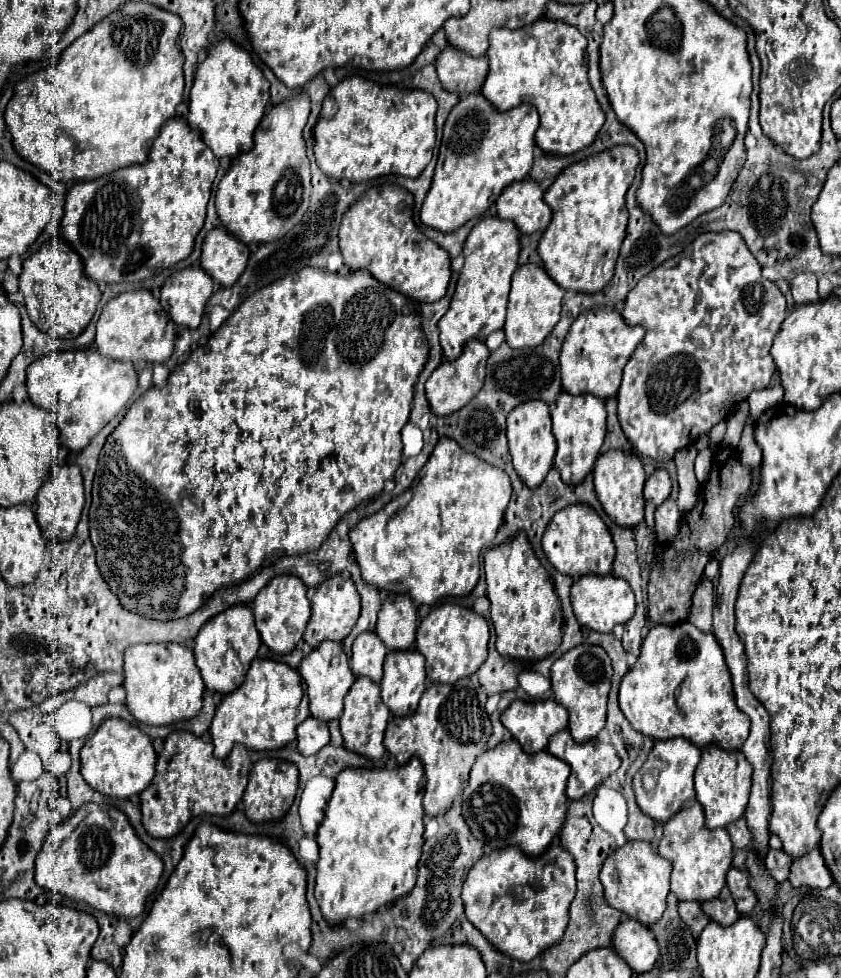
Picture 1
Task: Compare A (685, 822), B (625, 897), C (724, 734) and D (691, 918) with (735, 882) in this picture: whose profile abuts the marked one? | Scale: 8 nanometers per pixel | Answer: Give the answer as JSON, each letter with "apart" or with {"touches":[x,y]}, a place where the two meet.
{"A":{"touches":[726,875]},"B":"apart","C":"apart","D":"apart"}

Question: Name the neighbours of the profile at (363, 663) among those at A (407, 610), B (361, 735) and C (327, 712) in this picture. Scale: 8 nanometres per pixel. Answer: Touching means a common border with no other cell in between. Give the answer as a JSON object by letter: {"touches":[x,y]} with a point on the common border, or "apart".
{"A":{"touches":[381,640]},"B":{"touches":[368,678]},"C":{"touches":[350,669]}}

